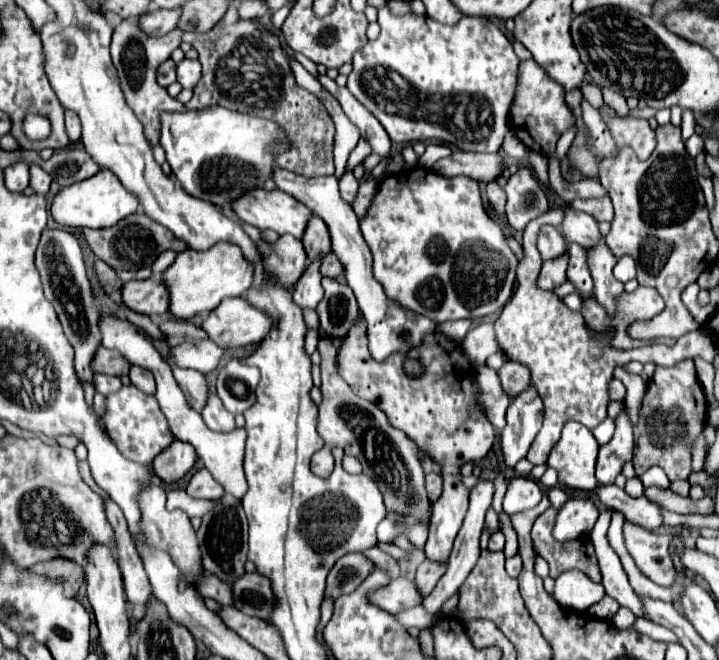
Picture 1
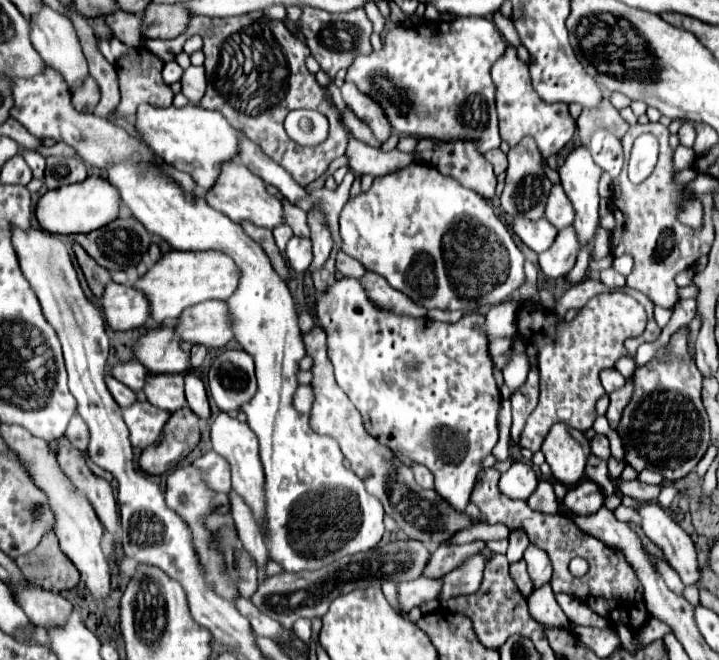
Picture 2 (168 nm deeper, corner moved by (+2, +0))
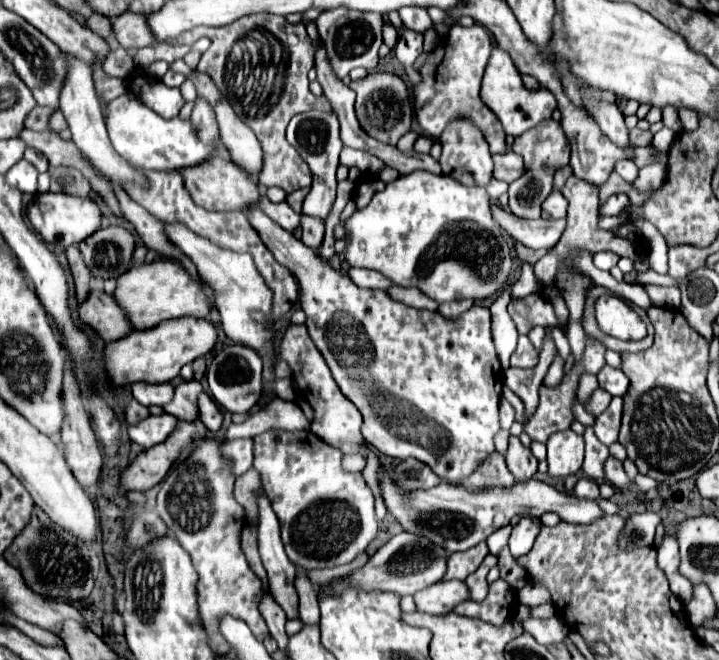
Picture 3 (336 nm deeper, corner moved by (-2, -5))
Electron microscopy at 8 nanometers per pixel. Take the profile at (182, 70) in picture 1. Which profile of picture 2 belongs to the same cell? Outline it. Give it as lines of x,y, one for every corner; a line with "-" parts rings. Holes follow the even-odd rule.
189,65
181,77
181,85
183,85
183,95
189,99
189,103
199,105
205,89
207,89
207,81
205,81
205,69
203,67
195,67

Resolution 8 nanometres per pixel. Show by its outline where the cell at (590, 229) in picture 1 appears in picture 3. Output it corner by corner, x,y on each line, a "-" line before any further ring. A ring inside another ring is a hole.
553,190
547,198
547,202
543,202
543,212
541,212
543,218
553,218
553,220
559,220
559,218
565,218
567,216
567,200
563,198
561,192

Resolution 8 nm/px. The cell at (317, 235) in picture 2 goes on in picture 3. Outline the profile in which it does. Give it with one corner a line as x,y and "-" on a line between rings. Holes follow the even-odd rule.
311,110
311,112
303,112
291,118
289,126
287,126
287,140
291,146
295,146
295,150
301,154
301,158
309,164
311,172
313,172
313,184
311,184
311,192
307,194
305,202
303,202
303,210
301,214
305,216
313,216
319,220
327,220
333,202
335,202
335,170
339,166
339,152
343,148
343,142
339,138
339,122
335,118
335,114
323,114
319,110

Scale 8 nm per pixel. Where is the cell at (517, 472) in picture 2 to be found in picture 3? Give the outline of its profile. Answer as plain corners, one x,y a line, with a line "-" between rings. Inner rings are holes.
515,436
509,438
509,450
507,450
505,458
507,458
507,466
517,482
523,482
523,480
529,480
535,476
537,458
531,454
529,448
525,448
519,442
519,438
515,438

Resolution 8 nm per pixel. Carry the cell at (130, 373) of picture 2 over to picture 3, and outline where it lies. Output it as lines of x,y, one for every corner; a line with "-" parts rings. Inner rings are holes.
133,382
131,384
131,394
137,402
141,402
143,406
163,406
165,402
169,402
173,398
173,384
149,384
149,382

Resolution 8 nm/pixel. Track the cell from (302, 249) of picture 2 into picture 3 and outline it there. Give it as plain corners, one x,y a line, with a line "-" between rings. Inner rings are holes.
301,216
301,228
303,228
301,242
305,246
309,246
311,250
317,250
323,242
323,232
325,232
323,222
319,222
317,218
303,218

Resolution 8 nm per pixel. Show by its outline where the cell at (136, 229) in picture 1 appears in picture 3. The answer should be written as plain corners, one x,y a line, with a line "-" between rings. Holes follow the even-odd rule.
107,226
83,240
79,250
97,278
119,278
133,266
135,236
123,226

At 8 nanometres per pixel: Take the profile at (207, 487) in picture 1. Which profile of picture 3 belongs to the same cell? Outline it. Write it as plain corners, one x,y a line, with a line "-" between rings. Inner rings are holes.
235,440
235,442
223,442
221,456
225,460
231,460
231,472
233,476
245,474
253,464
253,442
251,440

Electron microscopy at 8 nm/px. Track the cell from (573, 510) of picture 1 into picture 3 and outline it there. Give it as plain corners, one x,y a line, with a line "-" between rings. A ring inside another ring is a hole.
579,478
573,494
583,500
599,500
599,486
597,486
597,482
593,482
589,478

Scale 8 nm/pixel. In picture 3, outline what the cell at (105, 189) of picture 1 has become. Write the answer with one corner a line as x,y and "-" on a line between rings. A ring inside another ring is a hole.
53,192
39,194
35,198
35,202
29,206
27,214
29,214
33,228
41,234
41,238
45,242
63,244
65,248
95,234
103,222
101,208
97,206
97,202
93,198
89,198
89,196
79,198
79,196
71,196
71,194
53,194

